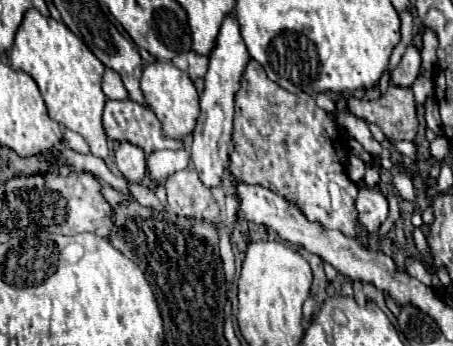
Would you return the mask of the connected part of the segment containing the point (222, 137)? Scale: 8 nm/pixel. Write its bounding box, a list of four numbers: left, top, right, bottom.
[192,16,250,188]

